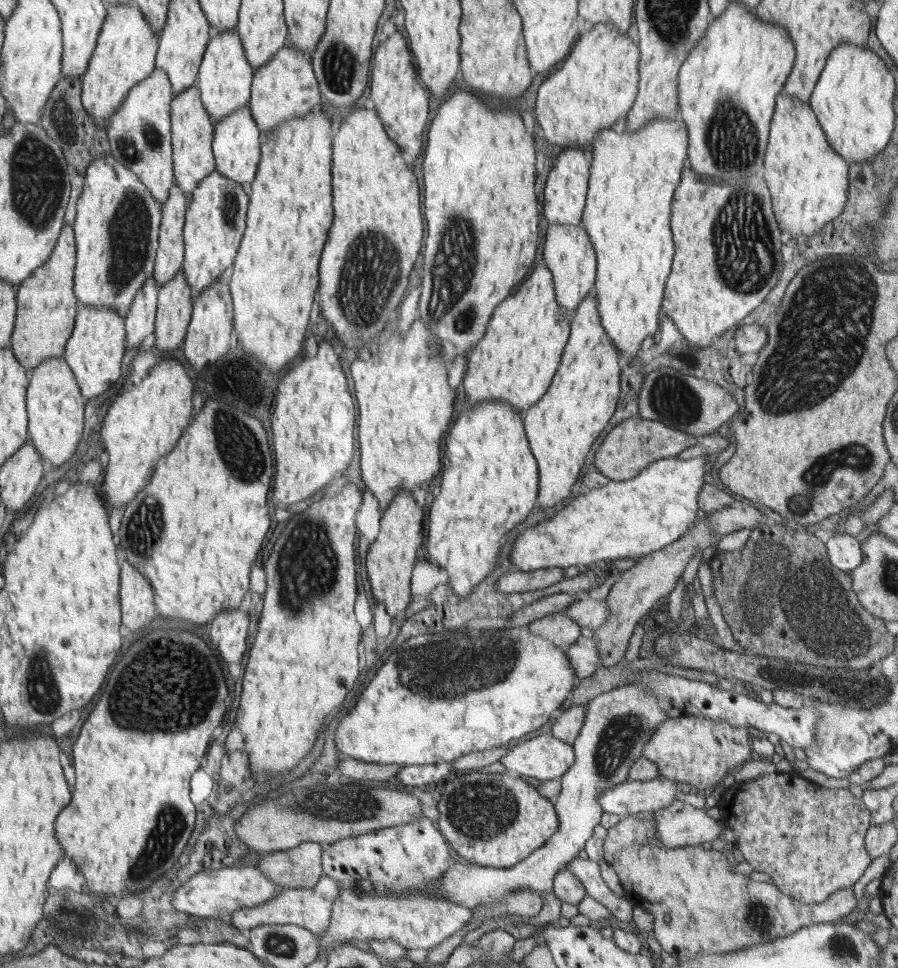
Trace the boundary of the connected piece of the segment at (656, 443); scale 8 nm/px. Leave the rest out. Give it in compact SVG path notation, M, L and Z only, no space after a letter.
M640 416L630 417L605 432L597 446L594 466L610 481L628 481L661 459L678 457L680 452L694 446L696 441L694 435L660 421L646 420Z

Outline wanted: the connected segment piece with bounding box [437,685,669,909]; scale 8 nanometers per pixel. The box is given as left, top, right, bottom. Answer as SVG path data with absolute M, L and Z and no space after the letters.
M640 685L615 688L594 697L586 706L585 721L573 745L577 760L560 780L562 790L556 802L559 830L543 847L514 867L494 868L466 860L453 861L437 882L437 894L454 904L472 909L481 904L499 902L521 888L529 888L540 896L540 900L554 891L553 883L559 871L578 857L578 852L584 850L584 844L600 824L604 808L599 804L599 796L629 778L628 772L644 756L645 746L653 738L654 731L669 718L657 703L657 694L652 689L645 691Z

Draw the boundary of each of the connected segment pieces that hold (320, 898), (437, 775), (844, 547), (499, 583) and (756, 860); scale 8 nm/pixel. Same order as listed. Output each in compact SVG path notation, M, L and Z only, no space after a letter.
M322 875L316 886L310 888L286 888L279 892L272 900L267 900L259 906L242 907L233 912L231 919L234 928L240 928L240 931L262 925L273 924L293 924L310 930L312 934L322 935L326 933L328 926L331 926L333 916L333 902L335 898L341 895L341 886L338 881L332 877Z
M451 763L412 765L400 767L399 772L394 772L394 777L406 786L423 788L430 782L440 782L443 777L456 775L456 770L451 770Z
M838 534L826 546L830 562L840 570L852 572L863 563L863 548L851 534Z
M552 567L510 571L494 582L494 588L502 593L521 593L527 597L530 592L550 587L563 580L564 569Z
M794 772L764 773L764 775L759 775L756 779L734 783L732 787L726 789L726 792L718 803L715 812L720 815L723 822L730 823L730 832L728 837L732 848L740 850L745 860L753 866L755 871L765 872L770 875L774 881L772 884L776 885L783 893L786 893L788 896L795 897L796 900L800 900L804 903L820 903L833 892L853 886L853 884L858 882L859 878L864 876L865 870L867 870L873 861L871 854L865 847L865 833L872 825L872 817L868 808L866 808L866 805L864 804L863 797L856 797L850 789L827 789L798 774L795 774Z

